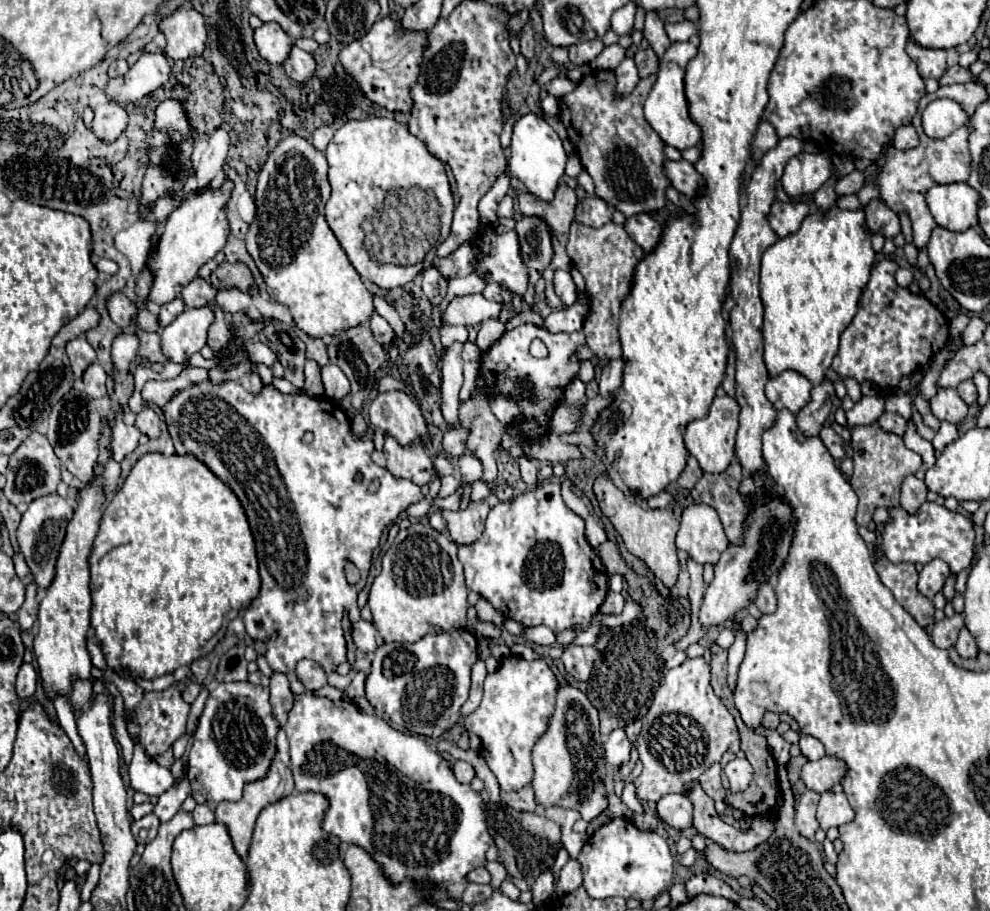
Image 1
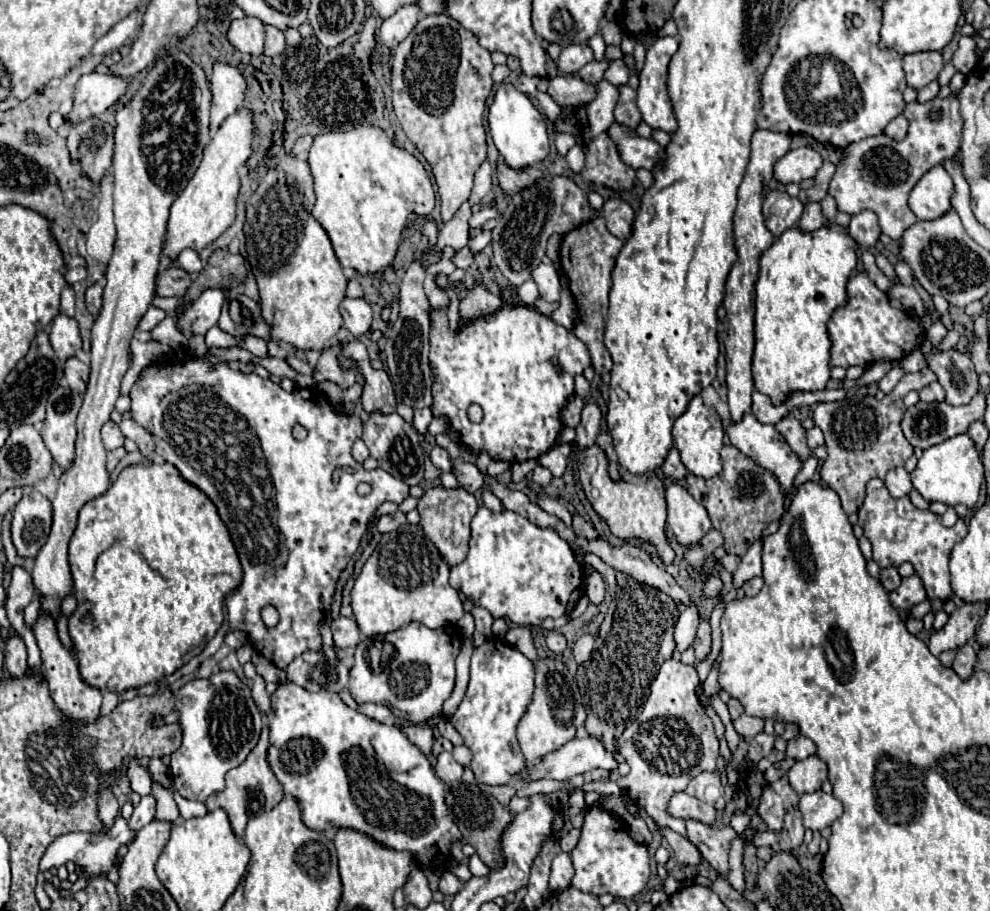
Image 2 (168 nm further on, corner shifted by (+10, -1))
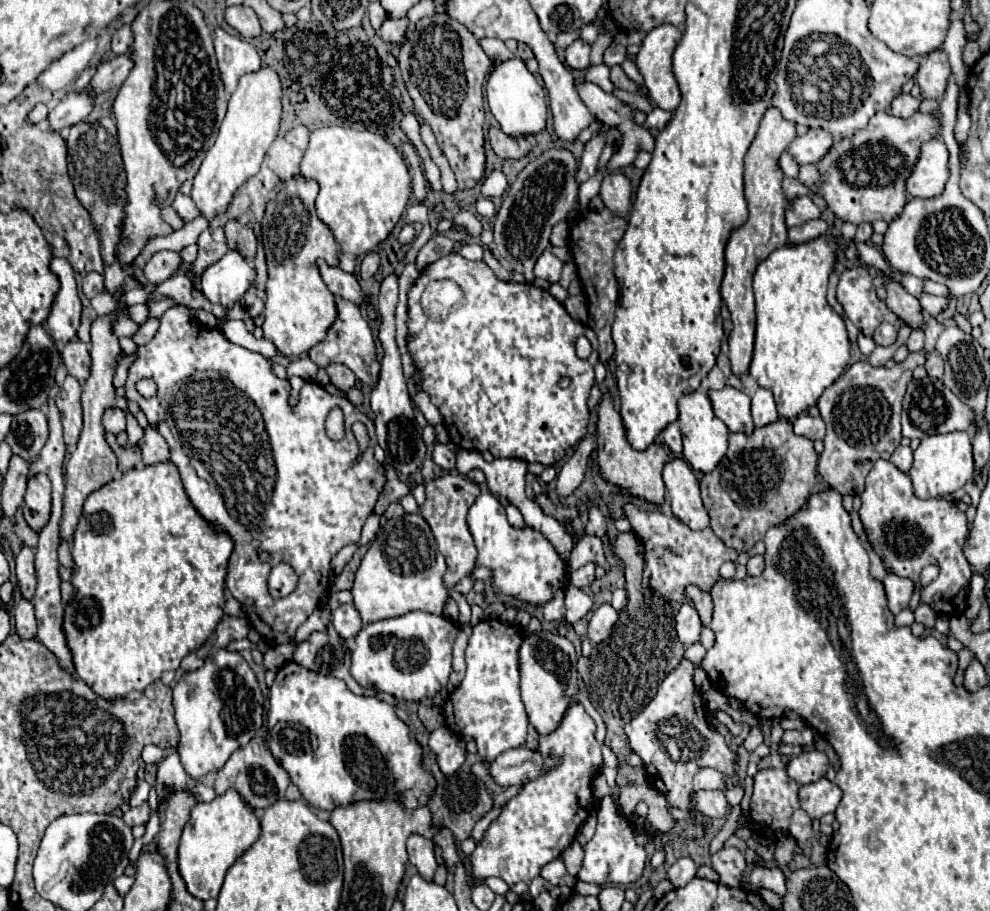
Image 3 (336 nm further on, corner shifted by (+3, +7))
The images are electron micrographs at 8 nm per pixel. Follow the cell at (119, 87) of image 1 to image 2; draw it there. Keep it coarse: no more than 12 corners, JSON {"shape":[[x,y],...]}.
{"shape":[[84,74],[66,114],[70,126],[106,112],[128,80]]}

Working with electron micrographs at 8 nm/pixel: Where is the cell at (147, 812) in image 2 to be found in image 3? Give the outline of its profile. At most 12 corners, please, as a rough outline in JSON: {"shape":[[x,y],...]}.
{"shape":[[149,802],[123,814],[129,826],[145,824],[151,816]]}

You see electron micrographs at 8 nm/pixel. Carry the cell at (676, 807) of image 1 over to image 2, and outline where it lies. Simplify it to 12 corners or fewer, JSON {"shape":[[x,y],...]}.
{"shape":[[672,796],[668,814],[714,824],[716,810],[710,804],[688,796]]}

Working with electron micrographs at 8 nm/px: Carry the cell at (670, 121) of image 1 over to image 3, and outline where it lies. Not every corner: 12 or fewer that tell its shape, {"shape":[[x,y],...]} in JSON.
{"shape":[[657,26],[635,60],[649,98],[673,112],[681,102],[671,56],[681,30]]}

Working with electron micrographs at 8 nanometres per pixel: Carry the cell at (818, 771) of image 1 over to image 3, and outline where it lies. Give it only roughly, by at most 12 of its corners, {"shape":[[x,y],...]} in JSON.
{"shape":[[819,750],[801,752],[787,764],[797,784],[825,776],[829,758]]}

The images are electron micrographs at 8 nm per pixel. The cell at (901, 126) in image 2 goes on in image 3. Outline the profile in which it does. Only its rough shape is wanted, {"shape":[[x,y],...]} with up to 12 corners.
{"shape":[[911,94],[893,100],[891,114],[909,118],[919,110],[921,100]]}

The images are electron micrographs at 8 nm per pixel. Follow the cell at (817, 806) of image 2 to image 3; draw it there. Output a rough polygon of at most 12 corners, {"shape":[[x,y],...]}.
{"shape":[[821,778],[801,786],[799,802],[811,818],[835,812],[841,790]]}

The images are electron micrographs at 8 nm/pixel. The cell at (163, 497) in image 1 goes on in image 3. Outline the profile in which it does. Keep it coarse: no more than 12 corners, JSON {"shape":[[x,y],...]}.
{"shape":[[177,466],[89,494],[77,676],[143,692],[223,618],[235,542]]}

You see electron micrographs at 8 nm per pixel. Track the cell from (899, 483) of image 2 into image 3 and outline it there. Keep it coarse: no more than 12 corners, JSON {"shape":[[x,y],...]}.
{"shape":[[899,446],[891,462],[909,474],[913,466],[913,450]]}

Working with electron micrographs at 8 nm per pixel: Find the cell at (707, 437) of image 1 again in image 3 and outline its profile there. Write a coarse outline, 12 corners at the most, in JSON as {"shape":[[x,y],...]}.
{"shape":[[705,392],[679,400],[683,456],[713,472],[727,452],[727,426]]}

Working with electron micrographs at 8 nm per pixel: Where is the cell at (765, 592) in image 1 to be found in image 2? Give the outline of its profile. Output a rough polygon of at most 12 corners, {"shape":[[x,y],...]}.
{"shape":[[762,576],[744,582],[746,596],[756,596],[764,584]]}

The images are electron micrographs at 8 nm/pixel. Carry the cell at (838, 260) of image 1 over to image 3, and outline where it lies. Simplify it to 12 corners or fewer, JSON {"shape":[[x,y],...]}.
{"shape":[[785,244],[753,280],[749,374],[781,418],[843,374],[839,244]]}

